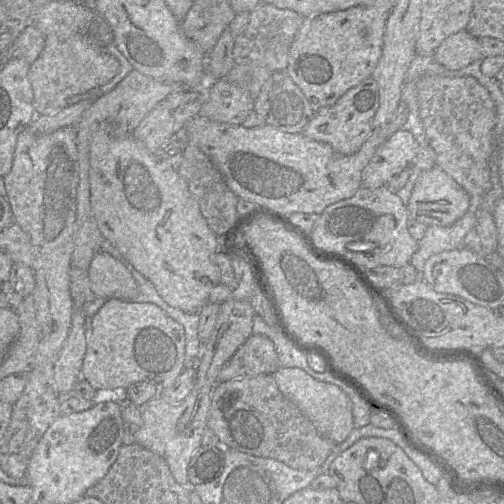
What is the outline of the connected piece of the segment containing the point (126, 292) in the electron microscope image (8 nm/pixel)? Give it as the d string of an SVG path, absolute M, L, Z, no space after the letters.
M98 251L93 256L87 272L95 297L132 301L138 294L130 271L106 252Z

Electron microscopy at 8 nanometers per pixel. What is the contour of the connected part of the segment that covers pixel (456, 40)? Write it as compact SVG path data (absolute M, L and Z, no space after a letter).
M464 30L442 41L433 58L447 70L459 71L481 58L480 48L479 39Z

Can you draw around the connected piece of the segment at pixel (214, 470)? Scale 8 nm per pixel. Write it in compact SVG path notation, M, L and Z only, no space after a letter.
M201 445L193 453L187 468L191 486L209 483L219 477L225 464L225 447Z

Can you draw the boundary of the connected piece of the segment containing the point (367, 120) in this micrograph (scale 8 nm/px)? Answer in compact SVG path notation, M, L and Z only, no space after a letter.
M369 77L345 92L332 107L319 111L307 124L303 134L312 140L329 144L341 155L353 155L373 132L372 121L378 107L379 88L376 81Z

